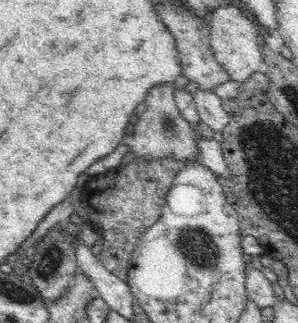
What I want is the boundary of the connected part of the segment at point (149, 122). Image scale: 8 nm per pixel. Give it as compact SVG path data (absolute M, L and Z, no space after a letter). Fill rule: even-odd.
M175 84L155 85L145 98L146 111L139 115L133 132L134 139L129 143L131 150L135 151L140 159L158 159L162 156L174 156L174 159L186 164L193 159L198 160L199 150L193 130L188 121L182 118L175 104Z

